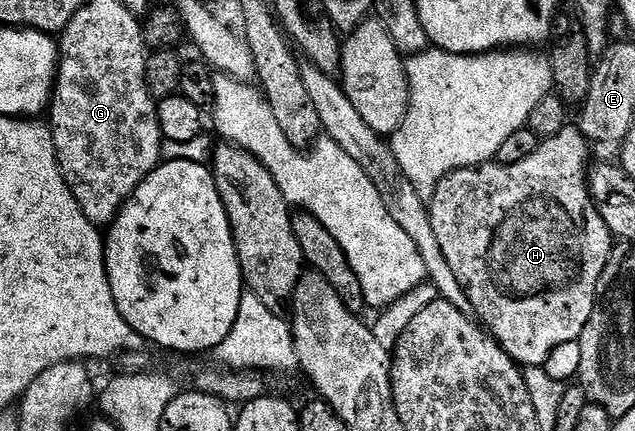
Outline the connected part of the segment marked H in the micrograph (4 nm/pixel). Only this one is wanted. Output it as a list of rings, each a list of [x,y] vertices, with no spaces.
[[[568,126],[561,130],[559,136],[539,143],[537,150],[533,150],[533,154],[529,154],[529,158],[521,158],[521,162],[512,164],[488,162],[472,168],[453,169],[445,178],[441,178],[441,182],[429,196],[433,234],[437,234],[437,243],[440,244],[441,251],[445,254],[445,262],[449,262],[449,267],[453,269],[457,282],[461,282],[461,286],[467,292],[471,303],[471,312],[477,317],[478,323],[499,341],[499,345],[520,366],[546,365],[549,354],[553,354],[553,350],[557,350],[557,346],[578,340],[580,334],[585,330],[585,322],[589,322],[589,314],[593,314],[595,309],[597,282],[601,278],[601,270],[605,270],[605,262],[609,262],[613,237],[609,226],[605,226],[605,218],[601,218],[601,214],[593,202],[591,191],[587,189],[589,175],[587,148],[589,148],[589,142],[579,132],[578,127]]]

